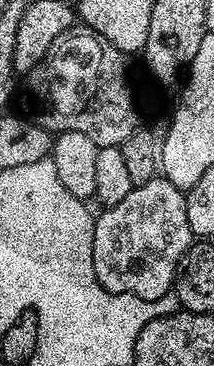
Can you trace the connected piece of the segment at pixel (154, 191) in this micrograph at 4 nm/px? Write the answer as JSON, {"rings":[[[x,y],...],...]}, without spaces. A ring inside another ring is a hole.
{"rings":[[[157,176],[150,182],[139,184],[133,187],[130,194],[126,194],[126,197],[122,198],[122,201],[109,205],[100,216],[97,215],[95,222],[93,223],[92,232],[92,261],[94,262],[94,274],[98,278],[98,282],[103,288],[110,293],[130,293],[132,296],[138,296],[144,300],[145,303],[157,303],[164,298],[164,294],[173,289],[175,285],[177,267],[179,266],[181,259],[183,258],[186,250],[194,242],[192,231],[190,230],[190,224],[187,221],[186,215],[186,194],[183,189],[174,186],[172,182],[163,176]]]}

